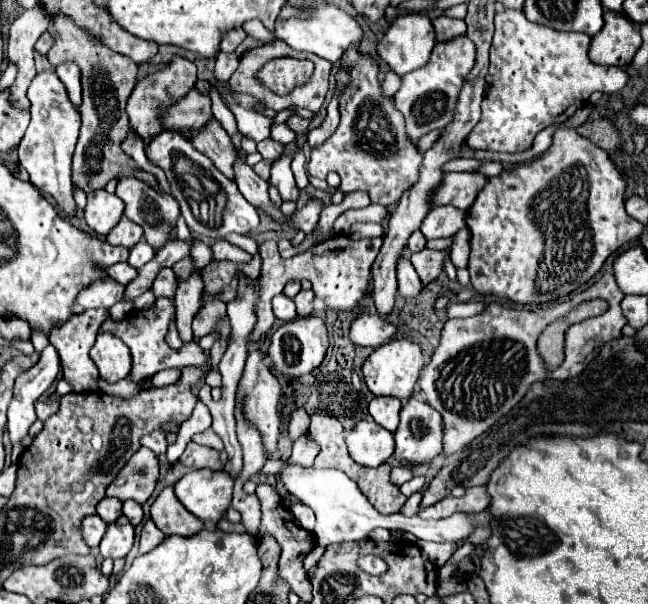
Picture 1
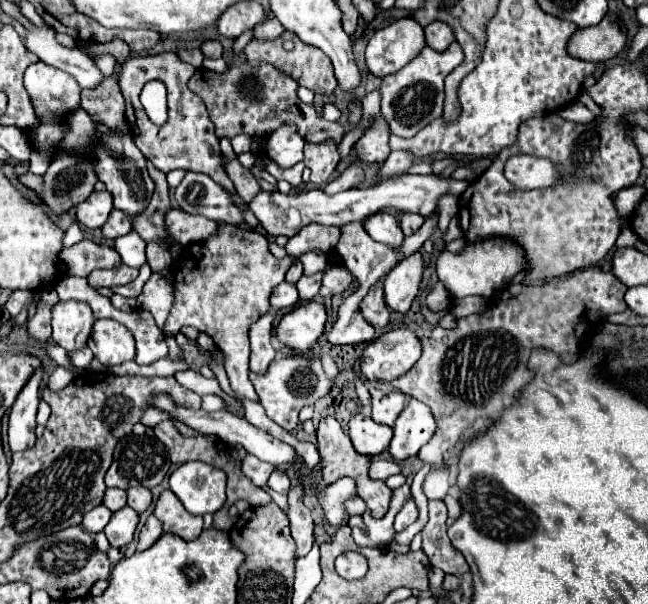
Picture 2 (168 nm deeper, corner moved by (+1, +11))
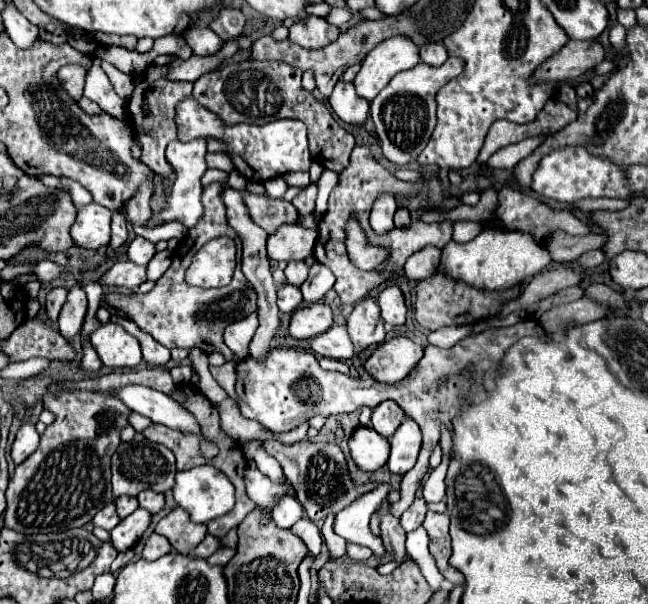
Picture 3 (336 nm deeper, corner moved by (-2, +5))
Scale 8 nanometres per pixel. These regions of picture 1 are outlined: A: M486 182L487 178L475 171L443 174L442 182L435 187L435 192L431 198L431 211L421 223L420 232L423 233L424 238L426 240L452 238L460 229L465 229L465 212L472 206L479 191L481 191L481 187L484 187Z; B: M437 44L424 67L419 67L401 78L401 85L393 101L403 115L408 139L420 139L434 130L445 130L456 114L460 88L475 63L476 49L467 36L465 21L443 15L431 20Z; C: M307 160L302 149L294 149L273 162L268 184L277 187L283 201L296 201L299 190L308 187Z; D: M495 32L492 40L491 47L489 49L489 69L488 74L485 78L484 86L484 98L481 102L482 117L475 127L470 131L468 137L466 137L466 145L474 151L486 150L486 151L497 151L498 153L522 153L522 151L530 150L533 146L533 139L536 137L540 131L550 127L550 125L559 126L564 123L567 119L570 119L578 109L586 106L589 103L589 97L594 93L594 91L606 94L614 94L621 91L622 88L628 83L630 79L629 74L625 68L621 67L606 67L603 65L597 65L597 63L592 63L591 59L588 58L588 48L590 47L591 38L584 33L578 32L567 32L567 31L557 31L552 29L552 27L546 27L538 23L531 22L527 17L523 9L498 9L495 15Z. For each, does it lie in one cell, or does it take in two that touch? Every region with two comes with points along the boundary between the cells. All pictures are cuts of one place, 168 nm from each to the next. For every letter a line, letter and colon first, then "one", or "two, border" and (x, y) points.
A: two, border (431, 208), (443, 204), (452, 204), (464, 212)
B: two, border (466, 34), (451, 38), (437, 43)
C: two, border (293, 153), (290, 167), (295, 186), (298, 190)
D: one

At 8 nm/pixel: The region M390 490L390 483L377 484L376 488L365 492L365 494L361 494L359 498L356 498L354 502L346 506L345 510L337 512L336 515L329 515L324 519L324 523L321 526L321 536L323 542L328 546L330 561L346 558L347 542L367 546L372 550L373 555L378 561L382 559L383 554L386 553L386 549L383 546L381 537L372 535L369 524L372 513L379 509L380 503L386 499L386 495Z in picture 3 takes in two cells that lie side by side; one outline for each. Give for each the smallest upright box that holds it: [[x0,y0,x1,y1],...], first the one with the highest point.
[[334,483,390,561],[321,515,347,561]]

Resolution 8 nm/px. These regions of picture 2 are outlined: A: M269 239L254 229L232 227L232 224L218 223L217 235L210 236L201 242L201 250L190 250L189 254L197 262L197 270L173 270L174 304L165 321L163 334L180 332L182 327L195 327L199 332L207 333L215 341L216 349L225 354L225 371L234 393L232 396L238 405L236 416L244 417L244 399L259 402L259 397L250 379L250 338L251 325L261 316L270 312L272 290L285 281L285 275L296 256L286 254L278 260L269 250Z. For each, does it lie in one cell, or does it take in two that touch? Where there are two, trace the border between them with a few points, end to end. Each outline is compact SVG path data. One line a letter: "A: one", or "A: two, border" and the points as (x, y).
A: one

